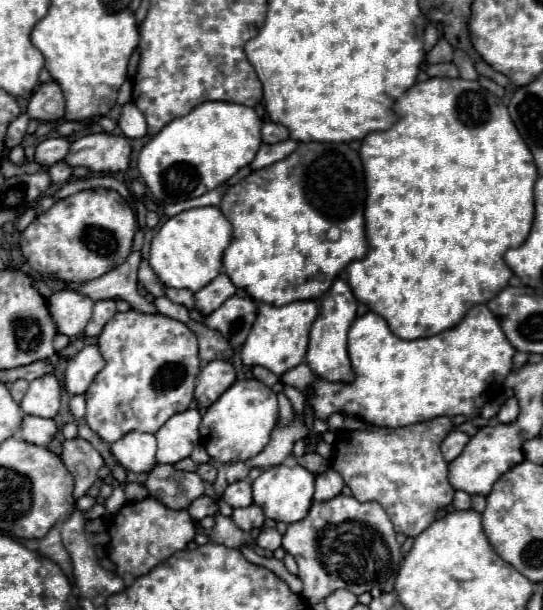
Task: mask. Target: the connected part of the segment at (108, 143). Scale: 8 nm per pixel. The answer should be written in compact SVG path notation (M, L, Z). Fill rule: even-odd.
M87 134L71 142L69 154L63 158L69 166L85 166L93 172L127 170L131 146L127 138L117 134Z

